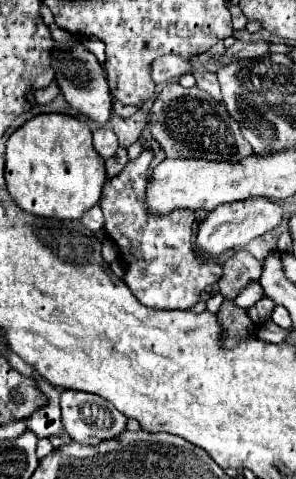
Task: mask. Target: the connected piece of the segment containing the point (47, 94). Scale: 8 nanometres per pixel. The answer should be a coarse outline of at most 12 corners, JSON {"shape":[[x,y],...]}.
{"shape":[[55,83],[33,94],[39,105],[51,103],[59,95]]}

